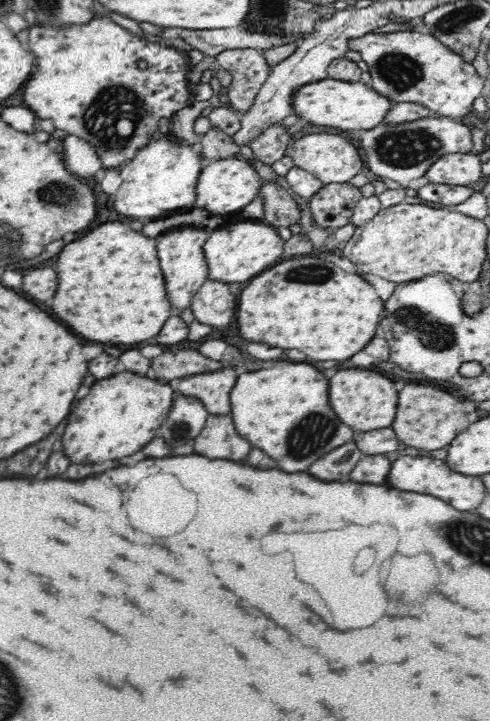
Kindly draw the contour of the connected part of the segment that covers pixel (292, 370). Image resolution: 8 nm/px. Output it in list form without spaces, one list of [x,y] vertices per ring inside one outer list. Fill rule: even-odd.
[[[278,362],[270,370],[240,374],[229,400],[236,432],[252,446],[264,450],[284,472],[306,470],[328,450],[346,444],[354,435],[330,408],[328,378],[304,362]]]

